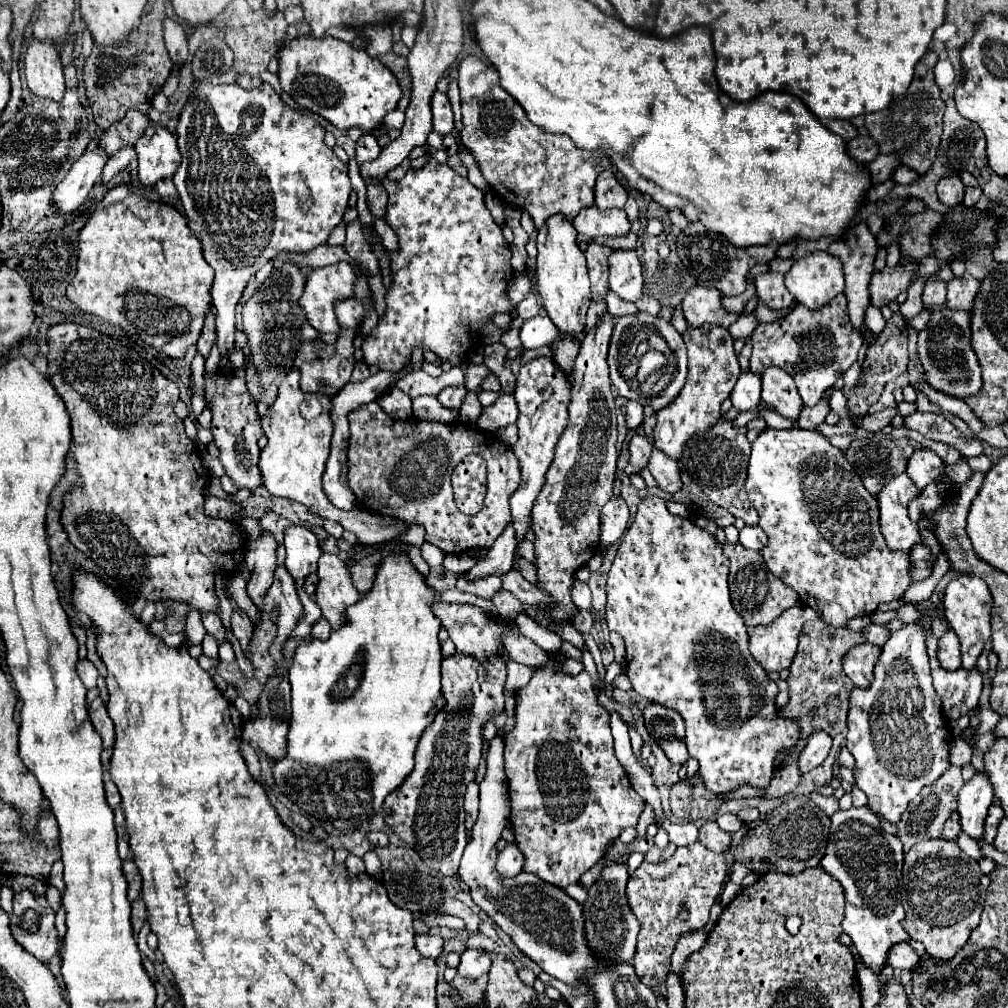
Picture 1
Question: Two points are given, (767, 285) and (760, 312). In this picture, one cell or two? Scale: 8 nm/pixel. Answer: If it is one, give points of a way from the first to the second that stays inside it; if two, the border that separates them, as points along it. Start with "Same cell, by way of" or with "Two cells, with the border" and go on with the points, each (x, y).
Two cells, with the border (760, 301), (766, 304), (766, 306), (768, 306), (770, 310), (784, 311), (788, 309)

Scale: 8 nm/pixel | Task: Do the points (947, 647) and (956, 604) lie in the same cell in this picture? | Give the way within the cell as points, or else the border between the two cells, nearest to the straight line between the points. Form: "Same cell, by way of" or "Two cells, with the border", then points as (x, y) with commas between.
Two cells, with the border (951, 629), (956, 633), (956, 636), (958, 636), (959, 638), (959, 645), (961, 649), (961, 668)

